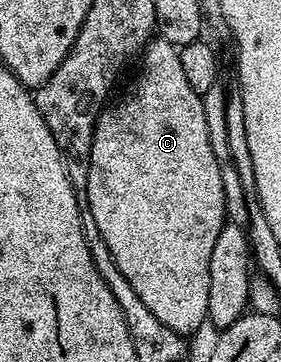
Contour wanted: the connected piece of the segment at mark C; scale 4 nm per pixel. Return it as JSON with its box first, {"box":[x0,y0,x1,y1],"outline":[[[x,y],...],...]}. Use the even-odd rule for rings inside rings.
{"box":[87,38,227,337],"outline":[[[154,38],[140,56],[141,72],[133,83],[133,88],[112,105],[106,106],[95,125],[95,133],[91,141],[91,161],[87,169],[87,201],[91,213],[95,217],[95,225],[99,225],[99,233],[103,233],[103,241],[107,241],[107,249],[111,249],[111,257],[115,257],[115,265],[119,265],[119,273],[135,289],[135,294],[167,325],[167,329],[175,329],[175,333],[192,337],[201,326],[206,326],[209,317],[209,270],[211,269],[211,248],[219,237],[219,229],[227,222],[224,191],[220,167],[222,160],[215,157],[215,149],[211,149],[211,137],[207,134],[207,113],[203,113],[203,98],[191,89],[187,77],[183,74],[183,64],[179,62],[179,50],[165,39]]]}

